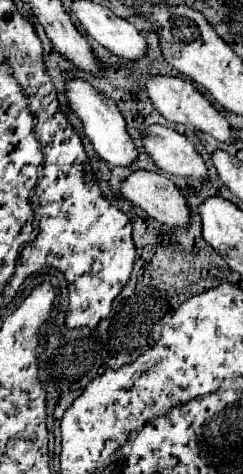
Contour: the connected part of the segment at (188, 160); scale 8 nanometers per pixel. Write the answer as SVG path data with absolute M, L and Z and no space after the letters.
M150 125L144 129L142 145L160 171L180 177L208 179L206 165L186 135L164 125Z

